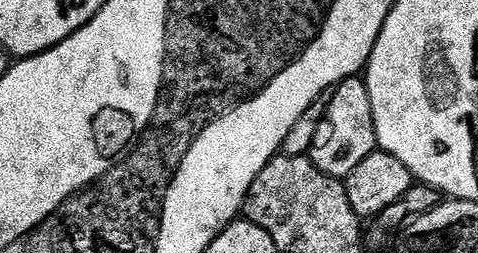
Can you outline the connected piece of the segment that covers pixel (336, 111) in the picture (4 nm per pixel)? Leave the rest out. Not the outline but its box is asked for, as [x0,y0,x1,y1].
[308,76,377,180]

